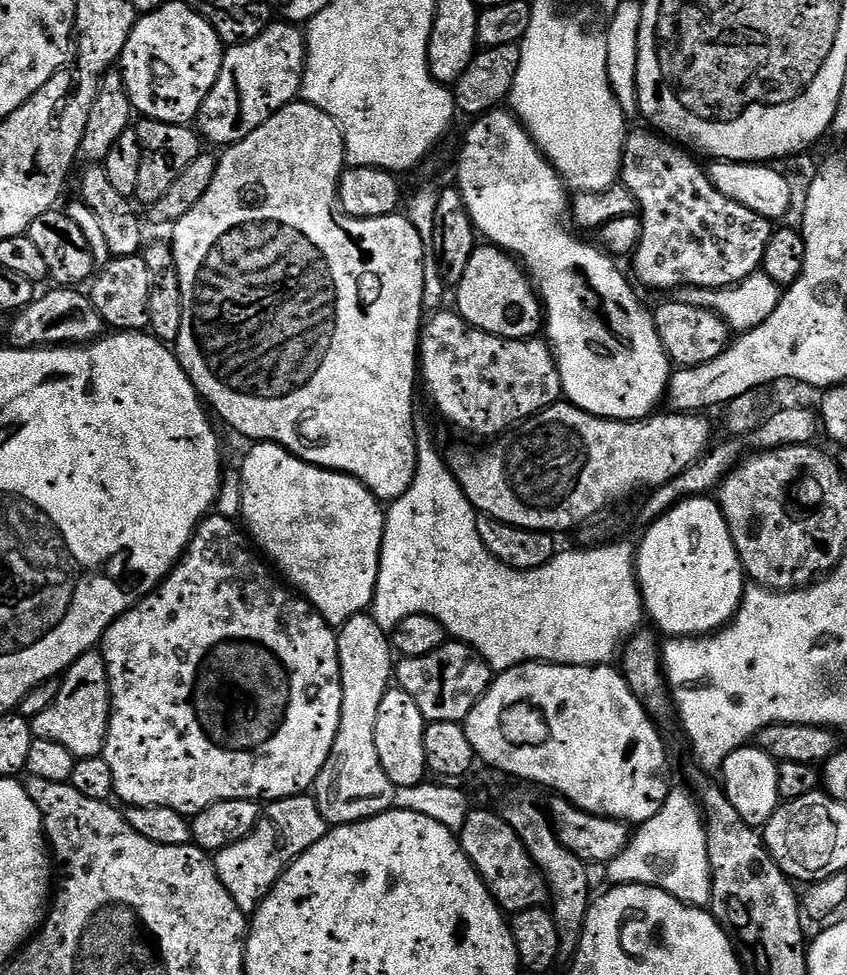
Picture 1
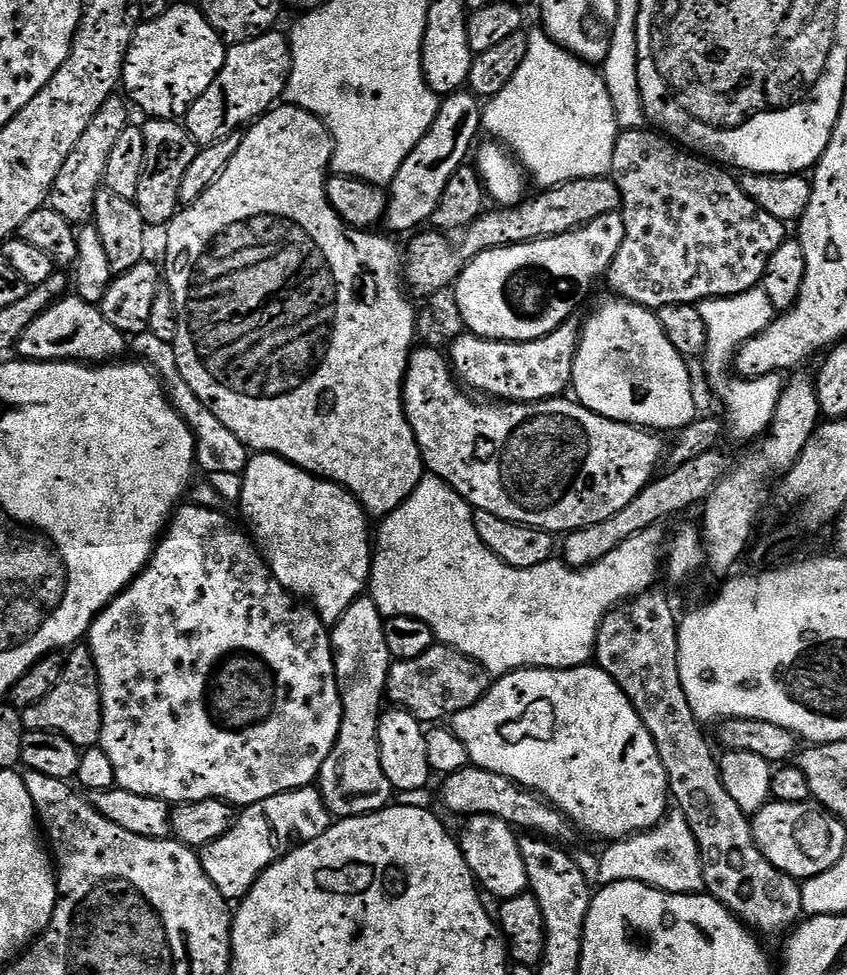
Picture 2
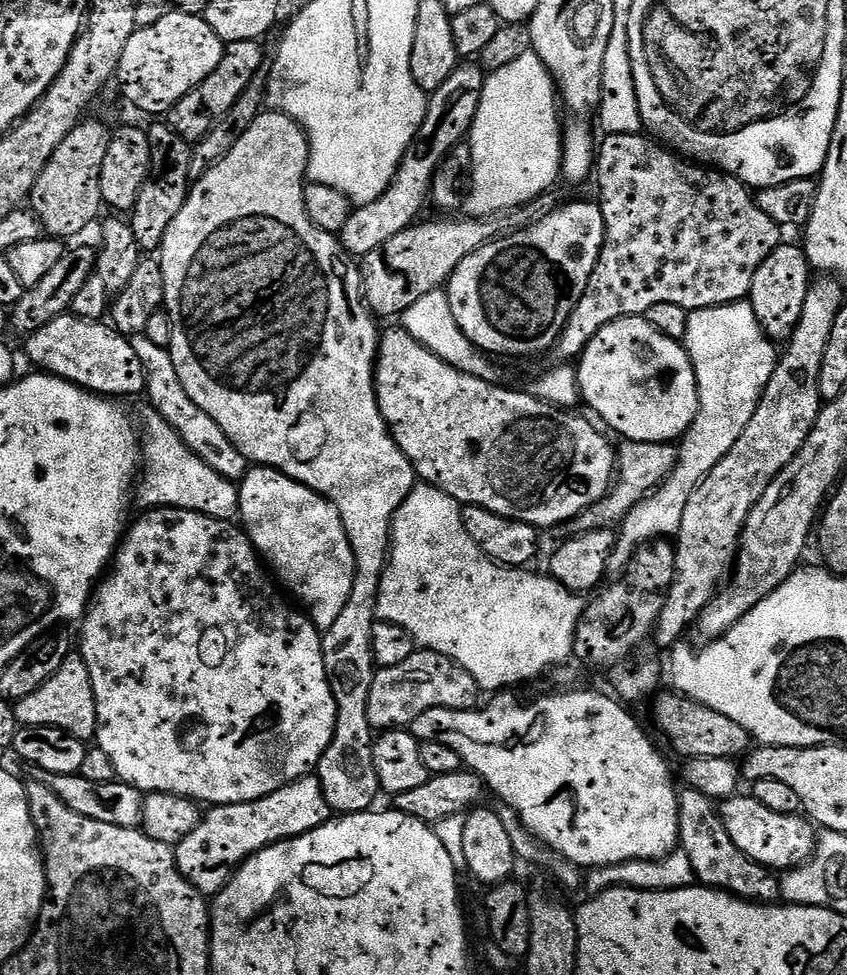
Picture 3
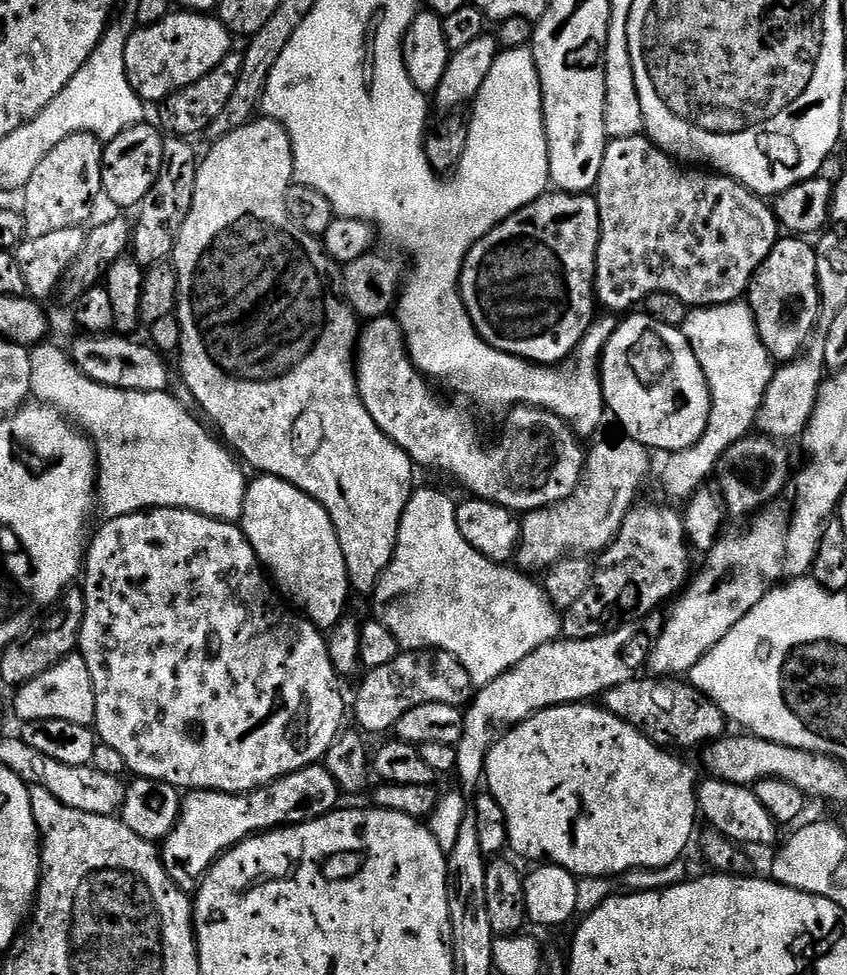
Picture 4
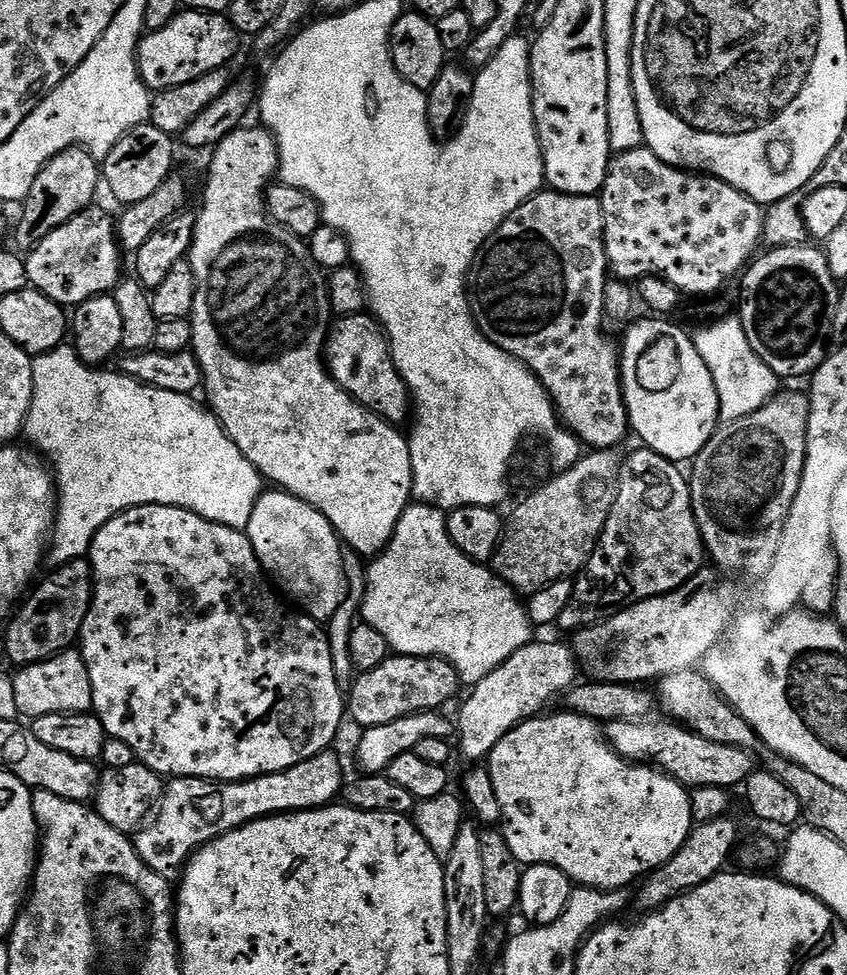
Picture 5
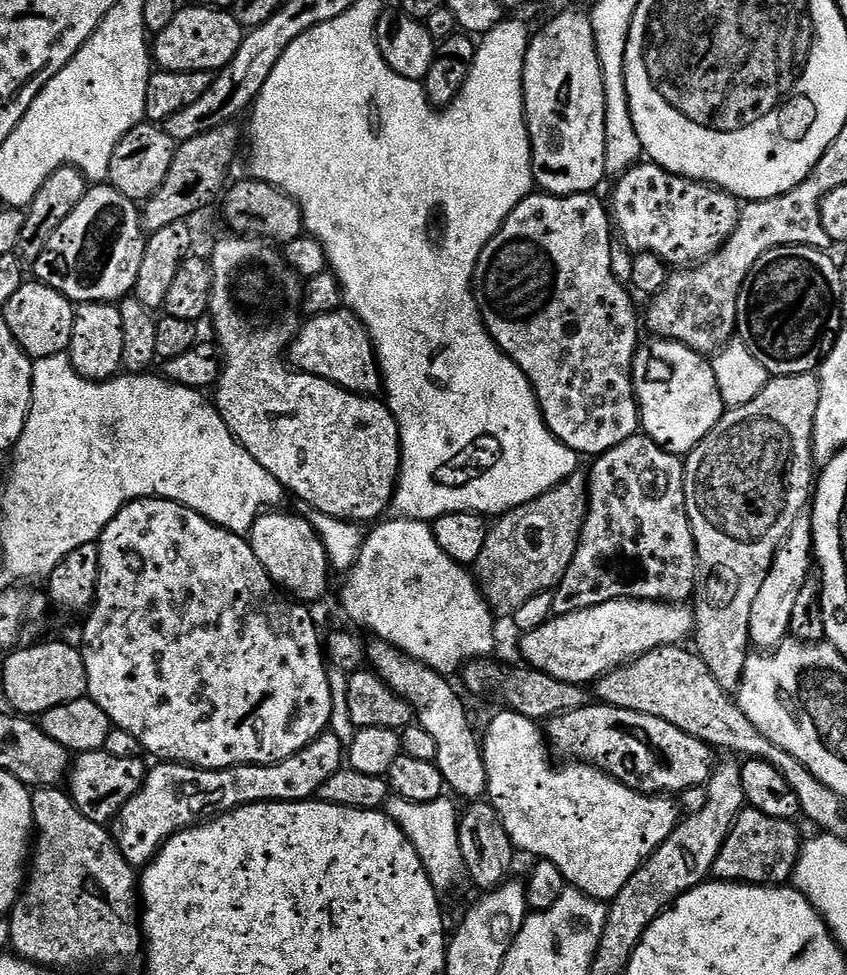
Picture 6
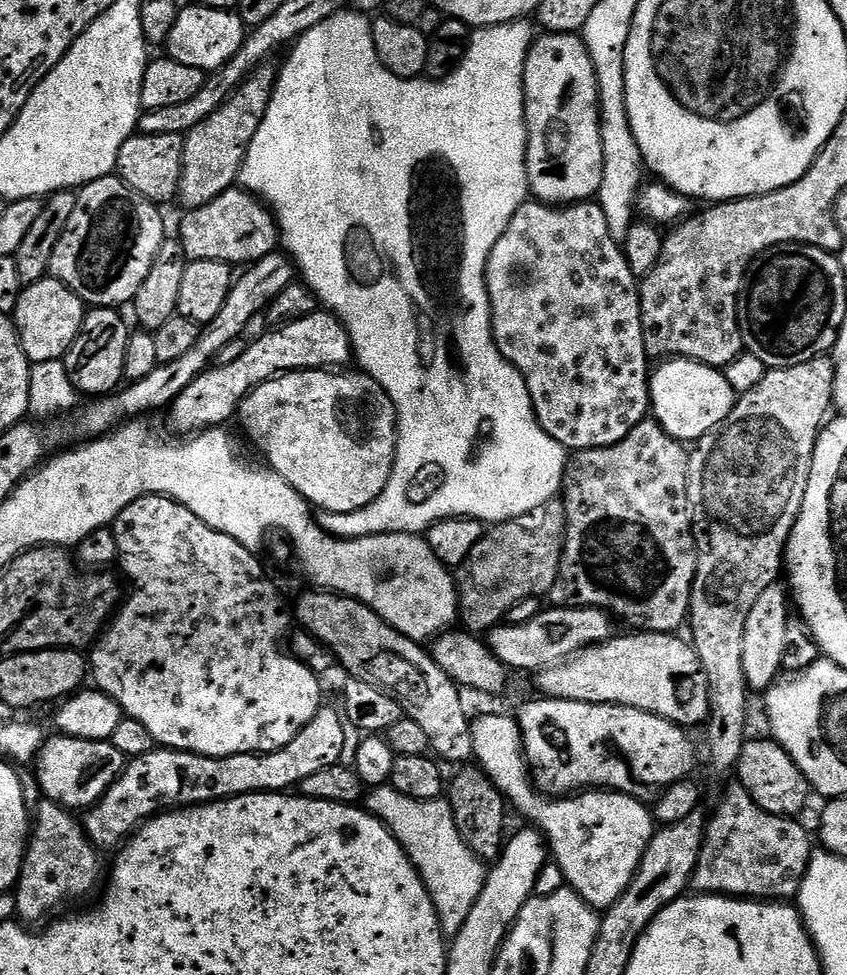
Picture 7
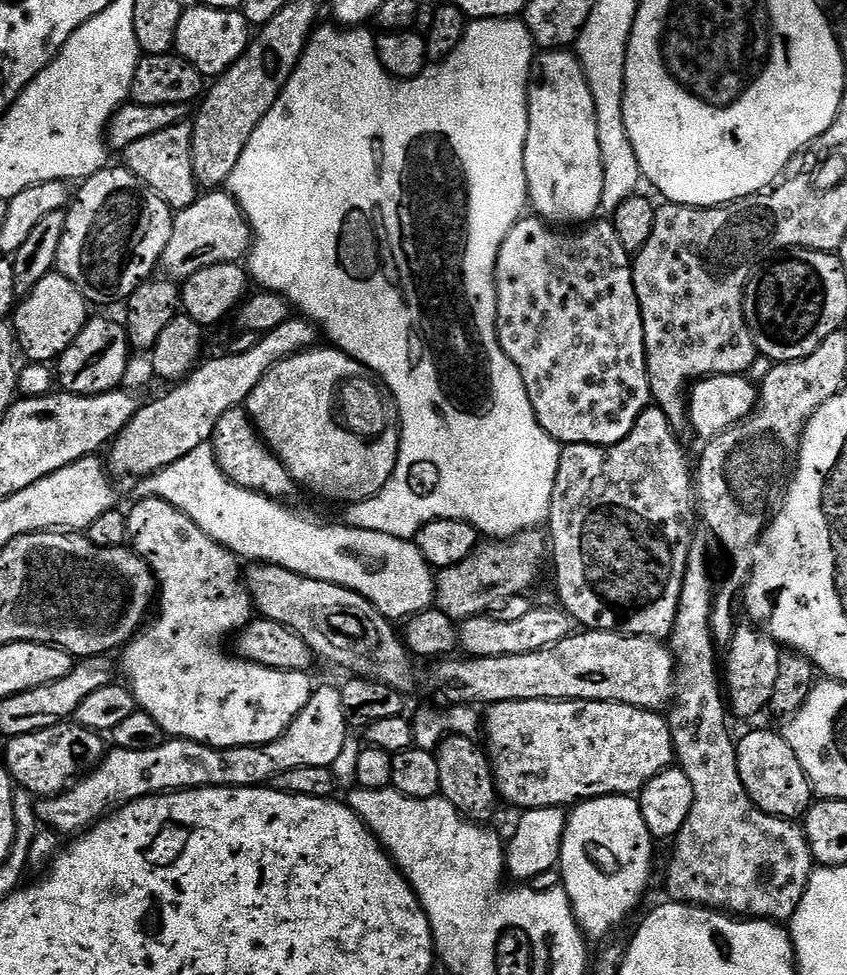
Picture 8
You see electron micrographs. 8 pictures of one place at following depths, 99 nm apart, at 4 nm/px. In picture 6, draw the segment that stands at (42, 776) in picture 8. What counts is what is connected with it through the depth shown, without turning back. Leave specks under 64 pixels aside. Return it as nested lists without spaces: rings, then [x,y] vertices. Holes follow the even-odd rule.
[[[82,752],[71,761],[70,771],[66,777],[66,791],[72,803],[90,822],[111,825],[112,819],[138,794],[146,775],[143,759],[114,758],[114,754],[105,752]]]

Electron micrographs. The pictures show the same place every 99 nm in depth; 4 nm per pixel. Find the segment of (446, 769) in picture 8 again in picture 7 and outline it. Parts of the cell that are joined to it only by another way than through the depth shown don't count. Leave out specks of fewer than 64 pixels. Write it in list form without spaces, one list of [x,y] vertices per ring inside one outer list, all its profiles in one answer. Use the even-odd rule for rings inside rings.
[[[464,766],[459,769],[456,777],[451,777],[446,788],[446,799],[452,807],[454,822],[458,826],[458,834],[466,842],[468,849],[485,862],[495,862],[500,859],[500,853],[506,843],[504,832],[504,795],[494,786],[484,769],[479,766]]]

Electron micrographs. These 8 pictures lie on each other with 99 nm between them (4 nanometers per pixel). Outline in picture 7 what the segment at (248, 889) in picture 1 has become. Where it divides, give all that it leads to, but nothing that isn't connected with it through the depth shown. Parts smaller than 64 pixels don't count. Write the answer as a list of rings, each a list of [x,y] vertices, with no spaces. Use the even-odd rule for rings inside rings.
[[[321,706],[298,738],[276,752],[203,756],[157,746],[151,752],[129,759],[114,786],[110,786],[108,793],[83,813],[84,833],[97,849],[116,850],[128,843],[132,833],[137,832],[144,821],[159,816],[161,812],[212,804],[216,800],[228,800],[231,796],[245,796],[251,792],[287,793],[317,770],[339,764],[344,741],[342,721],[335,707]]]

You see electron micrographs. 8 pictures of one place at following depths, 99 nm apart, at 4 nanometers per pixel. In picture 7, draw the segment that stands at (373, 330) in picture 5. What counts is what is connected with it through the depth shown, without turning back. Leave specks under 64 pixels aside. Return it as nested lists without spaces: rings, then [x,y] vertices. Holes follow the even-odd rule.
[[[317,310],[306,318],[273,327],[249,343],[246,354],[230,366],[209,367],[167,409],[166,415],[180,434],[199,434],[210,428],[220,428],[240,411],[240,403],[258,385],[285,372],[319,372],[344,370],[354,360],[350,334],[346,326],[332,312]]]

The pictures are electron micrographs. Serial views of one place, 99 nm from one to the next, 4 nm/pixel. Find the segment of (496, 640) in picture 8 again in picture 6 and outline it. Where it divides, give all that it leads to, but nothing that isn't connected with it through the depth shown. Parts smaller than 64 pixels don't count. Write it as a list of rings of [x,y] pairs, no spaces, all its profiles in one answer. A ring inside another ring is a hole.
[[[607,600],[601,605],[590,606],[588,609],[574,610],[573,613],[553,615],[537,629],[523,633],[519,637],[520,652],[527,663],[537,672],[550,674],[550,678],[558,678],[562,682],[595,685],[601,676],[631,664],[642,654],[655,648],[670,648],[685,643],[684,639],[693,635],[696,617],[693,609],[684,602],[657,602],[654,600]]]

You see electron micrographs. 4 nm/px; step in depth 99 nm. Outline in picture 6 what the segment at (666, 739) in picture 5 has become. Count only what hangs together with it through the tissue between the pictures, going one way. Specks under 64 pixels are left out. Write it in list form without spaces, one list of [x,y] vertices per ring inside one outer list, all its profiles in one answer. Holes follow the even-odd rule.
[[[599,702],[582,710],[553,716],[546,724],[546,743],[555,755],[557,752],[558,755],[564,756],[560,758],[565,761],[592,764],[625,784],[627,788],[645,794],[682,794],[691,788],[707,785],[714,767],[712,745],[678,730],[678,726],[670,726],[670,722],[662,722],[662,718],[625,708],[611,708],[610,705]]]

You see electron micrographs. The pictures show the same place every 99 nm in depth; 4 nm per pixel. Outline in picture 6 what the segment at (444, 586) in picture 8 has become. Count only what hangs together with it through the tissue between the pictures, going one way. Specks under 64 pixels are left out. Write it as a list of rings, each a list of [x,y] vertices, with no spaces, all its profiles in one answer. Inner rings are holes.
[[[577,470],[574,475],[567,476],[561,484],[551,488],[545,496],[503,513],[497,519],[500,521],[489,527],[486,546],[482,546],[482,554],[478,554],[474,565],[474,575],[481,594],[497,617],[512,618],[520,607],[530,602],[530,598],[559,587],[566,570],[572,565],[587,517],[588,477],[583,471]]]

